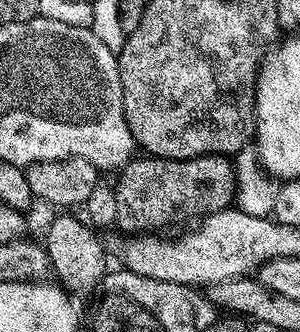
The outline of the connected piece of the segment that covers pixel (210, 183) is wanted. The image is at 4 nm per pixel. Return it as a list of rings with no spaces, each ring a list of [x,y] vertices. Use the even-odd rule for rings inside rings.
[[[203,155],[193,159],[158,159],[155,157],[133,157],[119,168],[116,188],[116,223],[128,233],[156,233],[160,227],[180,223],[183,219],[199,220],[205,215],[227,211],[233,206],[236,178],[232,169],[232,159],[226,155]]]

